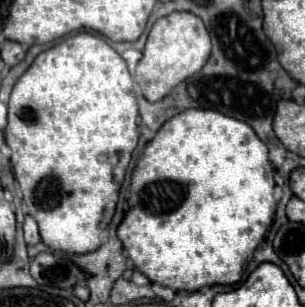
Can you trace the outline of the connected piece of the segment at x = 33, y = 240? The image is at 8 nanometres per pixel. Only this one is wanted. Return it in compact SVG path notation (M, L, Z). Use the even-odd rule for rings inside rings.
M26 216L24 220L24 240L28 246L34 246L40 242L40 234L38 234L38 226L34 222L32 216Z

